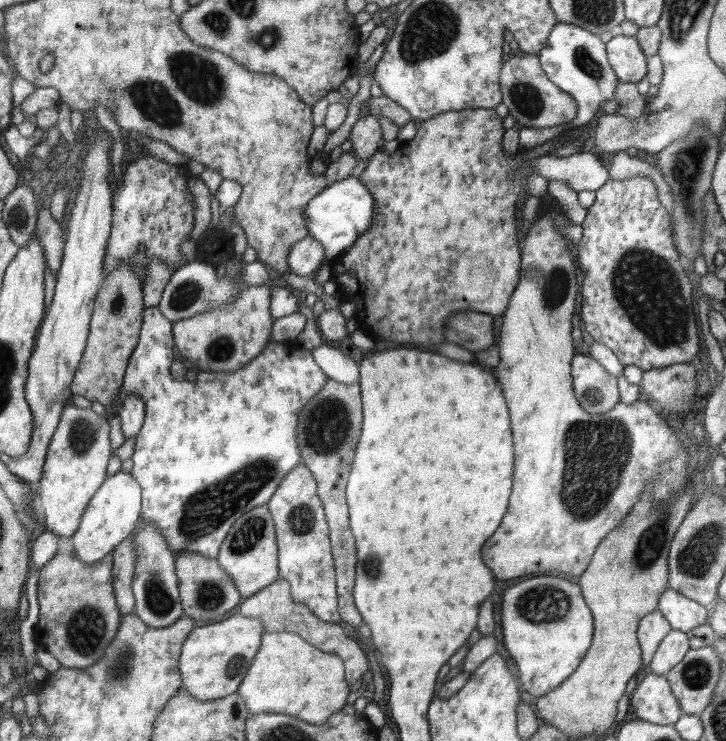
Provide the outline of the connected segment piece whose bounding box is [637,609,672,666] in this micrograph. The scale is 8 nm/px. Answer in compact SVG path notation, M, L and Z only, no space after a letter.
M656 609L639 620L637 637L641 648L641 663L649 665L660 642L671 631L670 623Z

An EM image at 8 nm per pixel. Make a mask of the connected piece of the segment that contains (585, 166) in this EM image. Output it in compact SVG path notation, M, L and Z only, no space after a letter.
M595 151L575 153L567 157L544 155L528 161L528 166L532 166L532 172L543 176L547 181L565 182L577 193L583 190L596 191L609 179L609 172Z

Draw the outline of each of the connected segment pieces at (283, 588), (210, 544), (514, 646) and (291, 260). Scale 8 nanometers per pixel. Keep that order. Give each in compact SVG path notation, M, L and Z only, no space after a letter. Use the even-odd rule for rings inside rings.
M276 579L272 584L265 586L256 594L243 599L235 610L245 617L257 618L264 627L265 632L292 632L299 634L306 642L312 643L320 650L332 653L342 659L345 666L345 681L353 684L360 680L368 670L370 670L369 661L364 650L353 637L348 637L342 631L338 623L324 622L320 620L305 604L292 600L291 586L284 579Z
M146 307L142 316L138 344L130 355L117 399L114 399L114 402L110 403L110 412L108 410L106 412L108 415L119 415L118 411L129 394L137 394L143 398L145 404L145 421L136 436L136 447L131 457L133 468L129 472L141 488L141 518L145 522L155 524L155 527L163 534L165 540L168 540L167 545L175 553L175 556L181 550L188 549L192 552L203 554L208 558L216 559L219 553L218 548L220 548L224 536L232 528L234 521L238 520L242 515L247 514L251 509L266 504L271 499L276 487L280 484L284 476L294 469L296 465L301 464L301 452L296 442L298 417L304 406L307 405L307 402L310 402L311 398L314 398L315 394L323 388L327 376L316 365L310 350L304 350L297 342L284 343L272 340L256 358L253 358L248 365L240 368L238 371L200 371L197 374L196 381L180 381L173 378L170 371L173 358L176 358L176 350L172 349L173 345L173 322L164 318L158 307Z
M537 575L521 580L502 596L503 644L516 662L521 689L532 696L544 696L562 684L592 644L593 614L580 590L580 585L565 578ZM528 614L532 614L532 618Z
M308 235L307 238L292 246L288 256L288 267L290 267L290 273L298 276L313 276L314 271L319 269L325 260L324 247Z

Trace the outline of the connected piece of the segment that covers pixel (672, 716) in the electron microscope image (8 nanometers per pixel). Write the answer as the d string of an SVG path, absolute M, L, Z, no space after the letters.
M650 673L630 694L630 709L639 720L674 725L682 716L666 675Z

